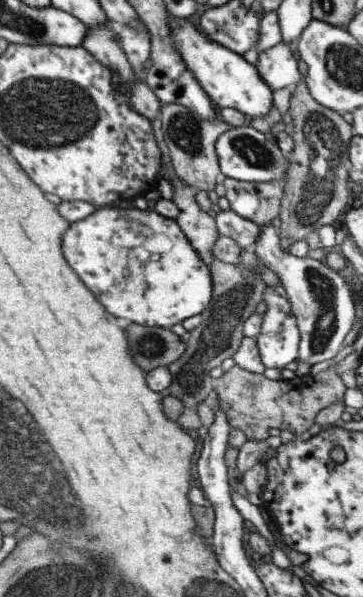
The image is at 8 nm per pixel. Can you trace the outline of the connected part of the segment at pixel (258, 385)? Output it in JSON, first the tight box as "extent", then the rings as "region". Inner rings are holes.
{"extent":[214,365,347,441],"region":[[[234,365],[217,379],[214,393],[226,414],[228,425],[244,433],[246,441],[265,441],[268,429],[288,431],[298,435],[308,431],[315,423],[318,413],[330,405],[343,403],[343,394],[347,389],[332,365],[319,371],[315,377],[304,374],[282,381],[270,380],[262,373],[253,373]]]}

